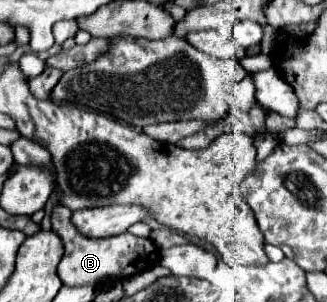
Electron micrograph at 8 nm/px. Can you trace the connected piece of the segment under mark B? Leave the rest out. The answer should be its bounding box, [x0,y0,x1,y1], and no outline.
[53,206,157,286]

